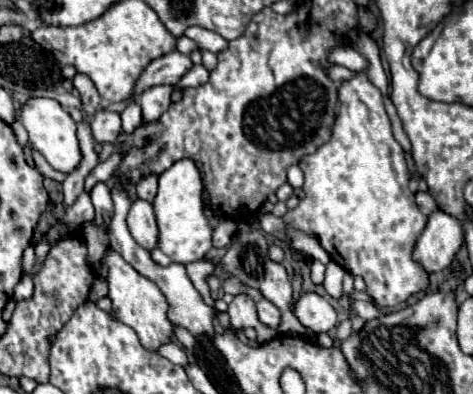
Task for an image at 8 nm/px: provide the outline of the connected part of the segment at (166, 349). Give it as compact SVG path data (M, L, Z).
M163 343L163 345L157 349L157 353L163 355L165 359L173 361L175 365L181 365L181 367L187 365L187 357L185 357L185 353L183 353L181 347L175 345L175 343Z

